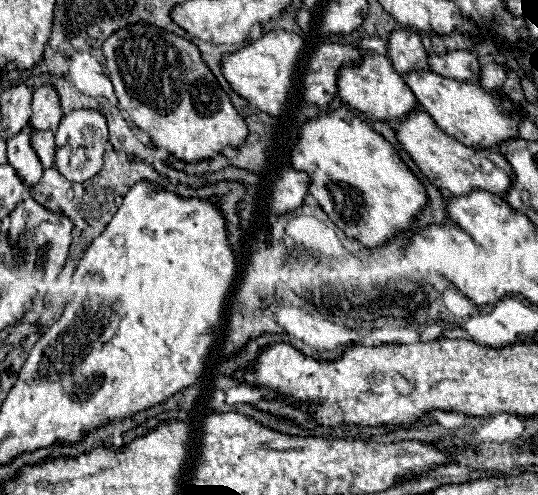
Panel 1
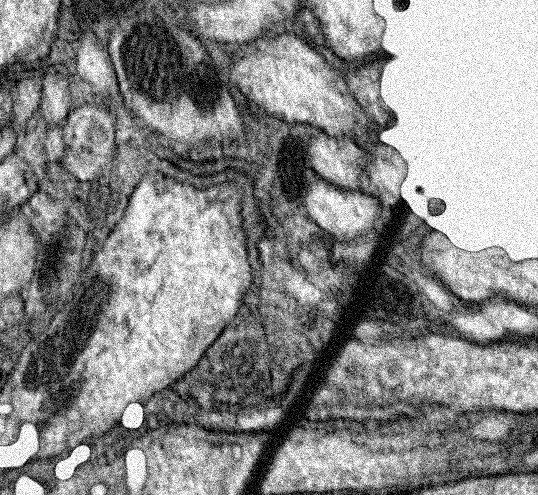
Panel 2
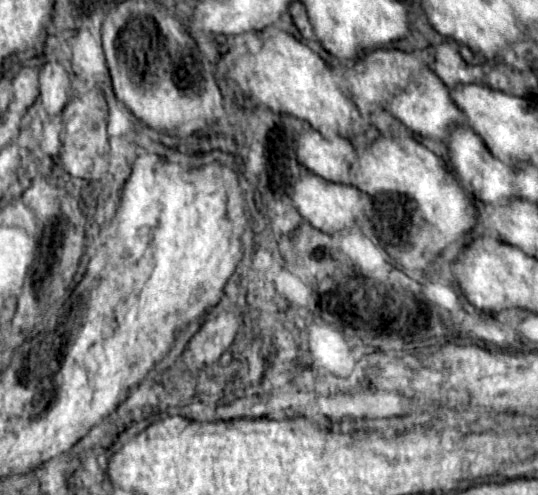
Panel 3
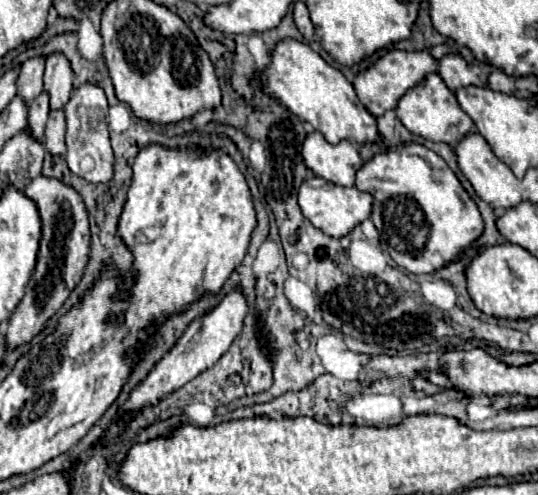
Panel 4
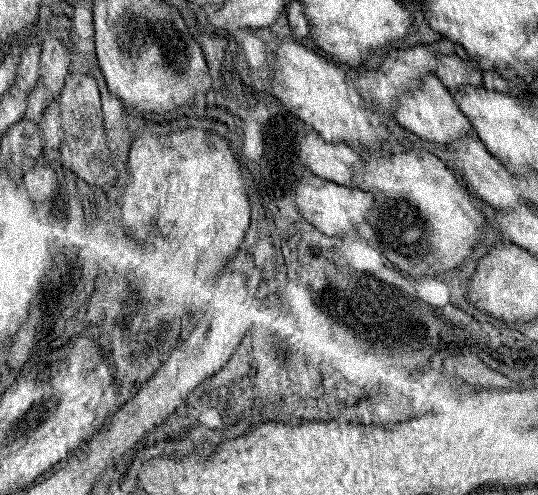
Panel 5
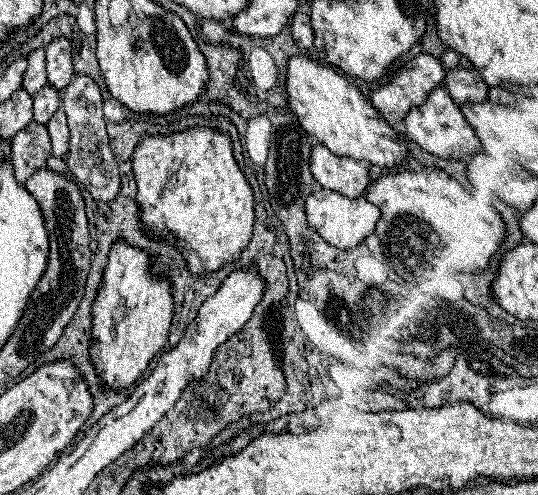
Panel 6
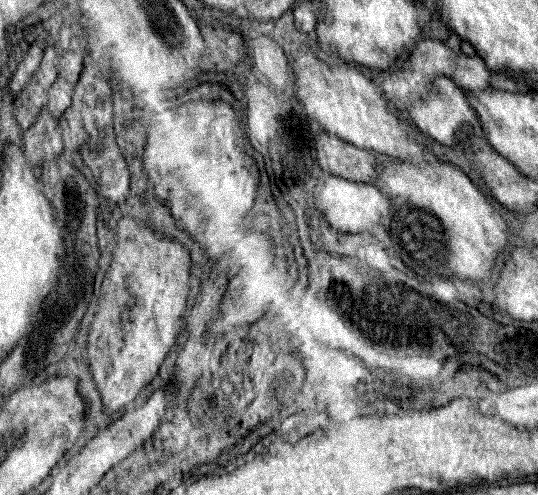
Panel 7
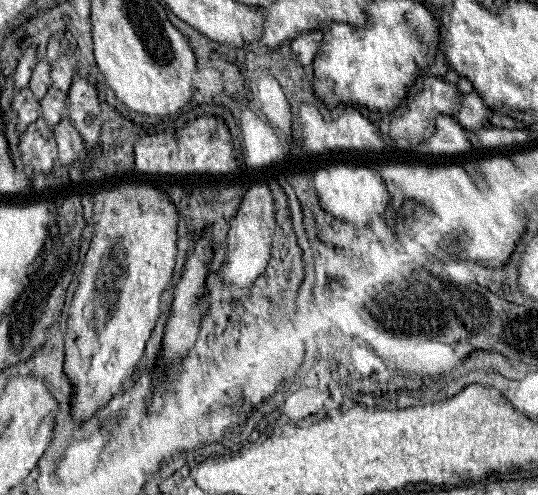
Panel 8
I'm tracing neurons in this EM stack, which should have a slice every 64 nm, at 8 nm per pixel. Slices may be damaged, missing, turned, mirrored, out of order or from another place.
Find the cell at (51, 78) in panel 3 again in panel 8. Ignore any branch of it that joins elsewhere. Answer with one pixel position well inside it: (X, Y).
(63, 53)

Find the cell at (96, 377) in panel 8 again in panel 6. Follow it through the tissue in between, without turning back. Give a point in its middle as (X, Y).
(133, 311)

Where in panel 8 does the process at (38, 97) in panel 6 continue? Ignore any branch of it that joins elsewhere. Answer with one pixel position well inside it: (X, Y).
(54, 109)

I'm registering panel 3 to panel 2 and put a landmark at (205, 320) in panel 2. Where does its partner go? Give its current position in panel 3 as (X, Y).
(188, 311)

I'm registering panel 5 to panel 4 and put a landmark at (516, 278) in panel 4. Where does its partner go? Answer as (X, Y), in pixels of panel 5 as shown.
(509, 275)

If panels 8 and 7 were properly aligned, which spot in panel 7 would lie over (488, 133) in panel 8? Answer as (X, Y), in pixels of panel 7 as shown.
(491, 98)

